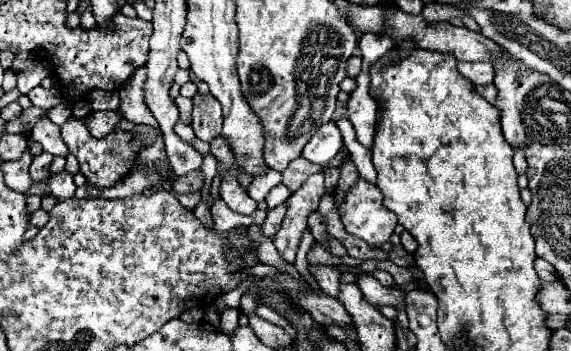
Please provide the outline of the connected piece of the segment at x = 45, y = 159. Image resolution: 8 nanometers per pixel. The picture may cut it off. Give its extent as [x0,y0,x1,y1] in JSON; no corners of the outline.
[31,152,53,182]

